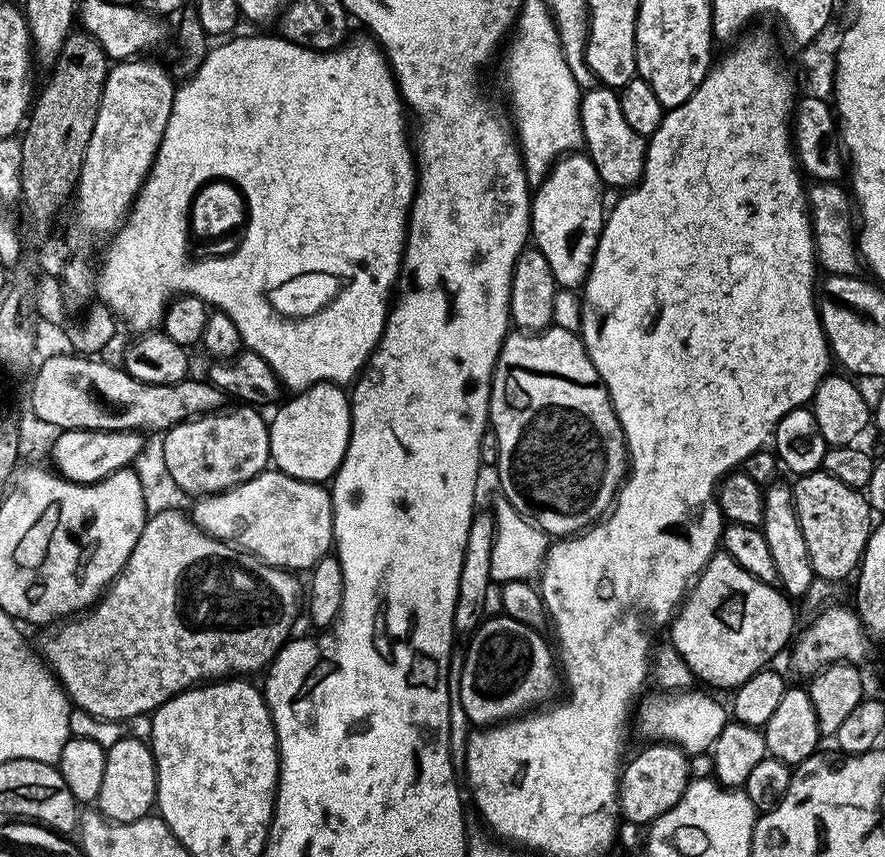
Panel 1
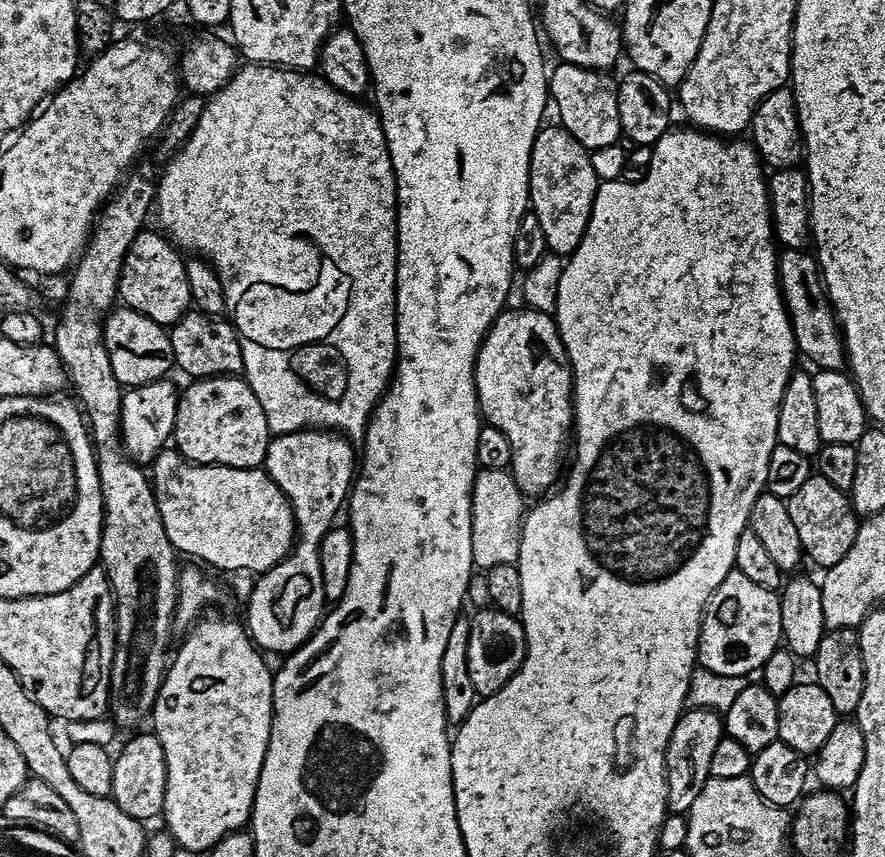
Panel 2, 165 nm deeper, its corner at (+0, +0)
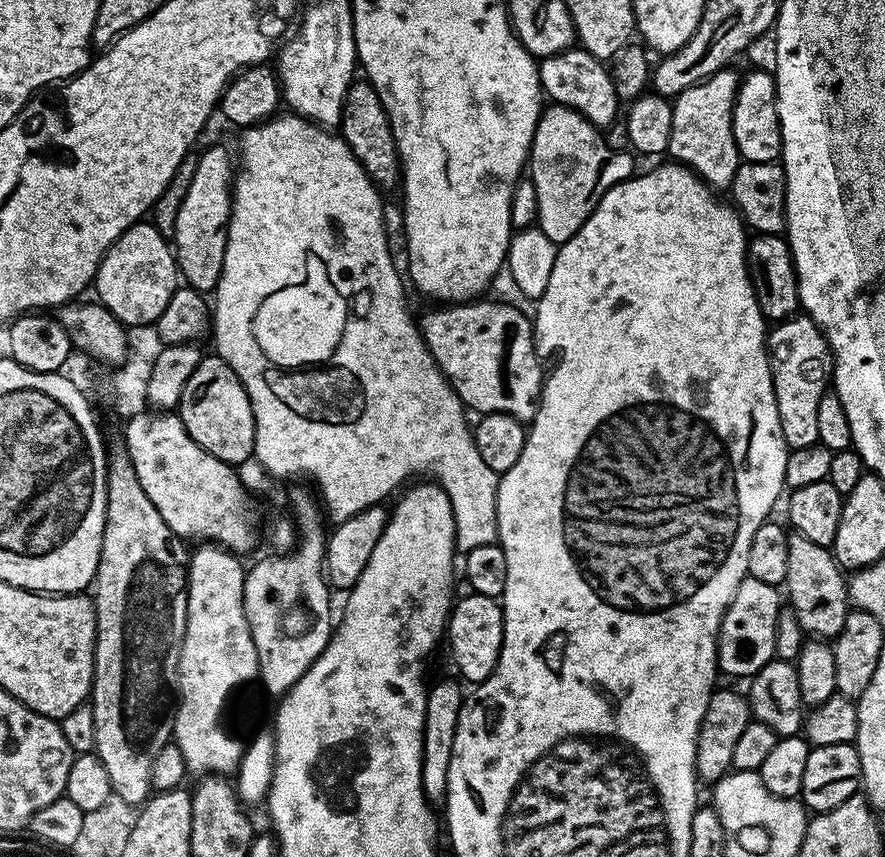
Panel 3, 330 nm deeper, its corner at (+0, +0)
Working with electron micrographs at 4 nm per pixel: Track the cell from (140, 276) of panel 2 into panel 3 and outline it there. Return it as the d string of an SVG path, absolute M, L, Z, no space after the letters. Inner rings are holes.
M152 222L132 224L108 247L94 281L95 299L125 326L155 325L177 287L178 269L174 249Z

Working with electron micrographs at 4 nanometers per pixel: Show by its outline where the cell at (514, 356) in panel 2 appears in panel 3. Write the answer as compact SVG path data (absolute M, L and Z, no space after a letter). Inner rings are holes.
M488 299L432 306L424 317L419 317L418 327L437 366L465 406L476 414L501 412L530 422L536 417L546 375L536 350L533 321L512 304Z

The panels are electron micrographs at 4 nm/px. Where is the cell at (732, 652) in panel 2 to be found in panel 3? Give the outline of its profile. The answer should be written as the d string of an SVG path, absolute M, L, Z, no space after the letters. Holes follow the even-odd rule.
M747 575L738 586L730 606L724 611L720 623L720 643L716 646L718 668L728 676L751 678L775 657L774 634L780 617L782 596L777 585L758 582L758 578Z

